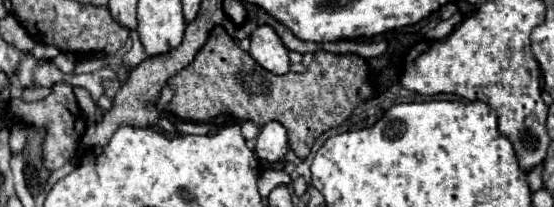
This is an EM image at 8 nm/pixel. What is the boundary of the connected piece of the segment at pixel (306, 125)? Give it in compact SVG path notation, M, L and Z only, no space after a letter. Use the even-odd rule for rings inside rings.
M217 25L203 49L195 55L189 67L181 69L175 77L167 81L167 85L173 89L173 99L169 103L169 109L185 119L185 121L209 121L221 113L233 115L241 121L253 121L257 127L263 127L267 121L279 121L287 135L289 145L297 153L297 157L305 159L311 151L311 145L315 139L325 133L327 129L343 125L343 121L353 113L353 109L373 97L373 87L369 85L369 73L365 59L359 55L333 55L327 51L315 53L315 61L309 65L305 73L285 73L285 75L273 75L265 71L247 51L239 47L237 41L233 41L221 25Z

